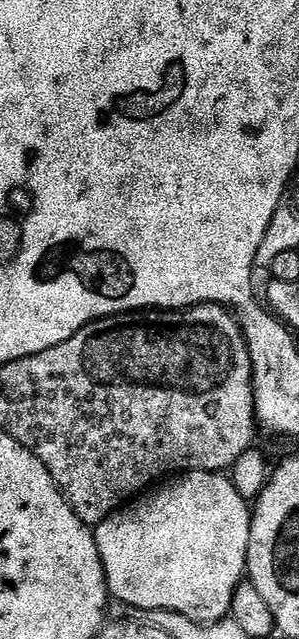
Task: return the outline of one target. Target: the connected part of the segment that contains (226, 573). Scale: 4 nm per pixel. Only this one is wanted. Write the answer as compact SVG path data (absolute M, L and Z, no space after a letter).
M195 469L186 471L180 475L170 476L168 480L158 484L152 491L138 496L136 500L126 504L120 511L112 513L107 519L103 519L93 529L93 538L99 547L99 559L103 563L103 571L105 572L105 584L114 602L122 601L123 604L129 605L128 607L132 607L133 609L144 609L146 611L162 609L163 611L171 611L172 613L183 615L192 621L202 623L224 621L230 616L233 595L236 592L237 586L241 584L247 573L250 535L250 502L245 501L243 495L239 495L239 491L233 486L232 480L228 476L222 475L221 473L208 473L202 469Z

